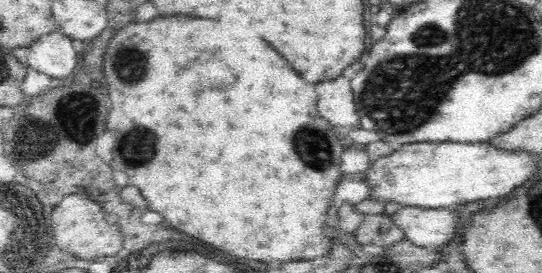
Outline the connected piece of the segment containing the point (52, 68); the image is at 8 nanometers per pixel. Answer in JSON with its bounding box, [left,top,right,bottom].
[29,32,77,79]

